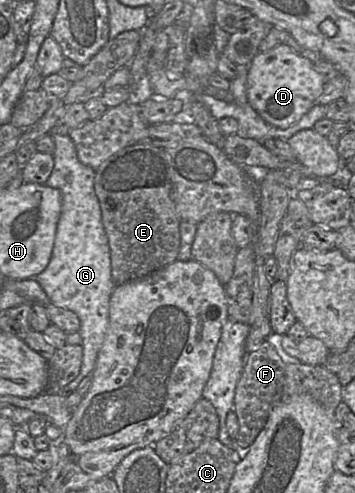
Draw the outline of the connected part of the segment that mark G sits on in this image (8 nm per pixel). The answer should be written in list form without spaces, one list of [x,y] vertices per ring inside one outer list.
[[[51,131],[55,149],[52,153],[54,167],[46,181],[46,185],[56,188],[61,194],[61,214],[57,224],[57,230],[52,250],[51,259],[47,267],[39,273],[35,280],[41,285],[49,301],[57,307],[74,312],[80,320],[79,334],[82,338],[83,359],[79,374],[61,391],[65,397],[76,390],[82,379],[92,374],[98,352],[104,342],[109,327],[109,302],[115,284],[111,275],[111,260],[108,238],[102,223],[101,209],[94,191],[95,170],[80,162],[72,139],[66,134],[62,135]]]

